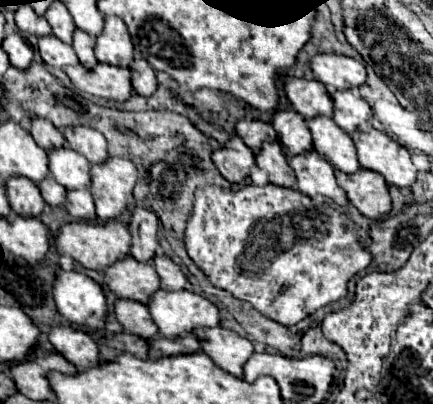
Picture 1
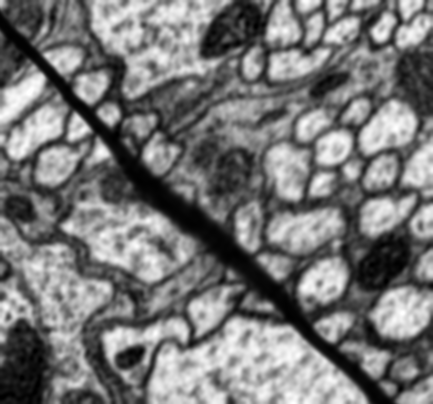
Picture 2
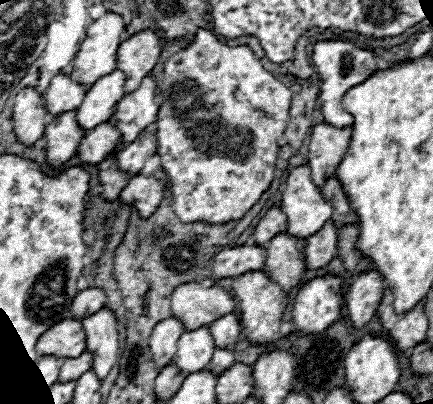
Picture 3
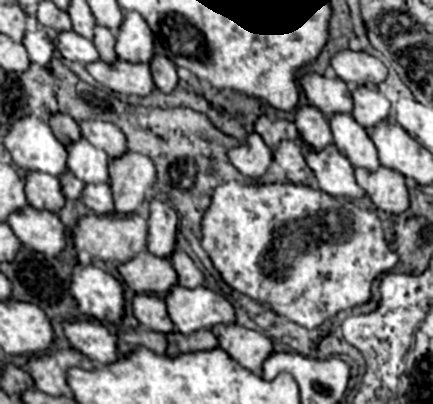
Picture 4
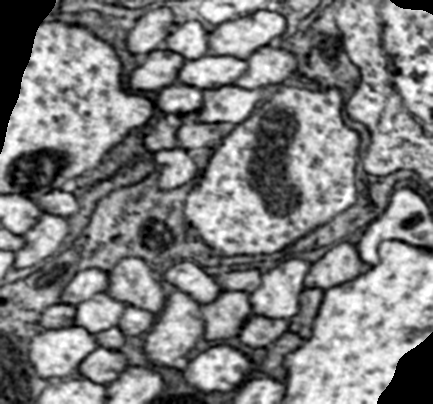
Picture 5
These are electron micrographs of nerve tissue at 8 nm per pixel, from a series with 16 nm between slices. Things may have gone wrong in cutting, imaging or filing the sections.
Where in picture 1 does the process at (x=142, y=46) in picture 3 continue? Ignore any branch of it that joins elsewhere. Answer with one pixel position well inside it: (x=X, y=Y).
(x=368, y=191)

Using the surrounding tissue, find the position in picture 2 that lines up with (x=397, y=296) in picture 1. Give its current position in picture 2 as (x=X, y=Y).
(x=33, y=267)

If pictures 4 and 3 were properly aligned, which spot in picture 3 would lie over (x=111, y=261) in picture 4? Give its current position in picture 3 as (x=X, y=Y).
(x=282, y=302)

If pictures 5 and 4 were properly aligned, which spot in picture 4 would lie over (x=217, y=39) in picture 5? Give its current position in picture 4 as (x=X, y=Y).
(x=384, y=130)

